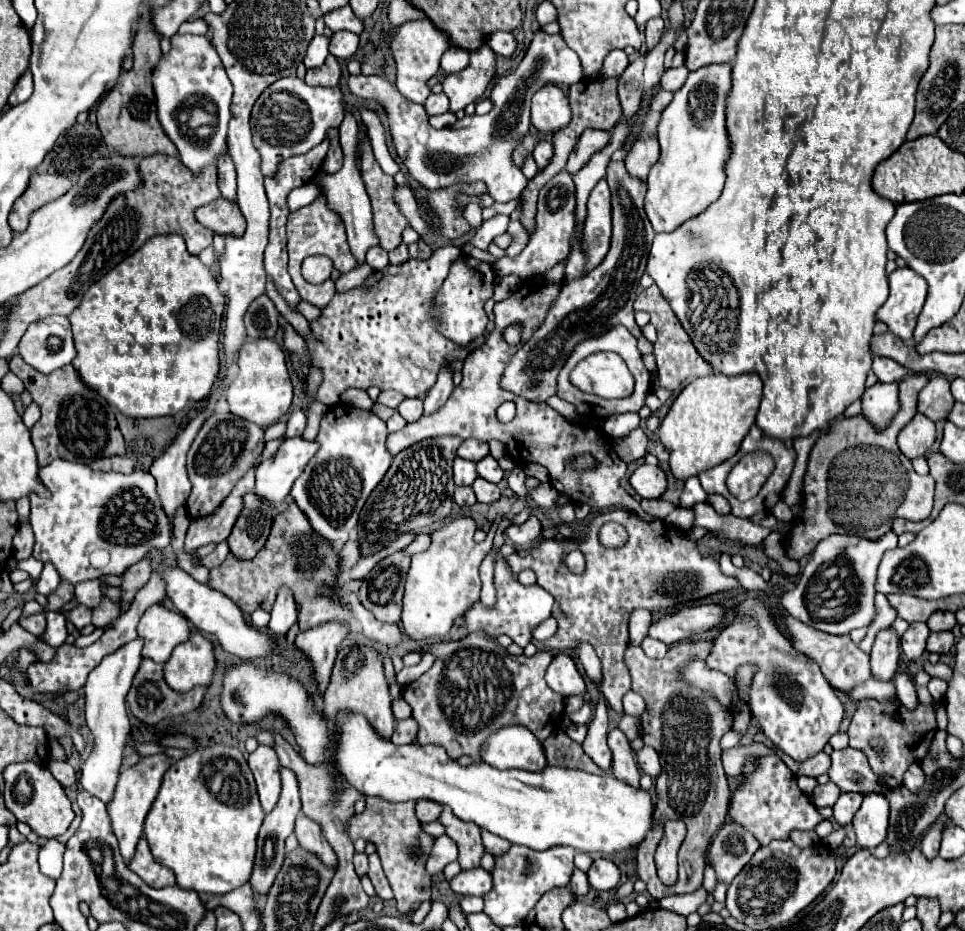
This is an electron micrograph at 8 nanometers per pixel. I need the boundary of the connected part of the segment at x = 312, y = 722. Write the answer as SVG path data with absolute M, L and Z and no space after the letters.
M239 664L231 666L225 674L223 692L221 692L221 706L223 712L229 716L231 722L257 722L267 712L281 714L289 728L297 736L297 744L303 750L303 758L309 764L323 764L325 762L325 748L329 746L329 728L323 714L319 714L313 706L313 702L307 698L305 688L289 678L283 672L273 670L261 670L253 664Z

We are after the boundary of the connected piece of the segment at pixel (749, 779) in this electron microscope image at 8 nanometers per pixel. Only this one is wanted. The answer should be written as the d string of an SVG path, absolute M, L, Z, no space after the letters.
M759 756L755 760L755 770L747 772L733 790L729 818L751 832L761 846L771 840L787 840L793 830L813 830L823 820L809 796L799 790L797 776L779 756Z

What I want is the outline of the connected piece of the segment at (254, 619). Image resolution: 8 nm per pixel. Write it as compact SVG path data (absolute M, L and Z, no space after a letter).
M255 610L251 614L251 626L257 628L257 630L267 630L267 624L269 624L269 612L265 610Z

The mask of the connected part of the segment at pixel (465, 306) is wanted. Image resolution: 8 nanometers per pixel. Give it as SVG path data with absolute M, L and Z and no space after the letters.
M461 256L451 264L449 276L445 278L443 286L437 292L437 306L441 308L441 330L459 344L469 344L471 340L479 338L483 330L487 328L487 314L483 310L483 304L493 296L493 284L495 284L495 272L491 270L491 264L479 262L471 256Z

